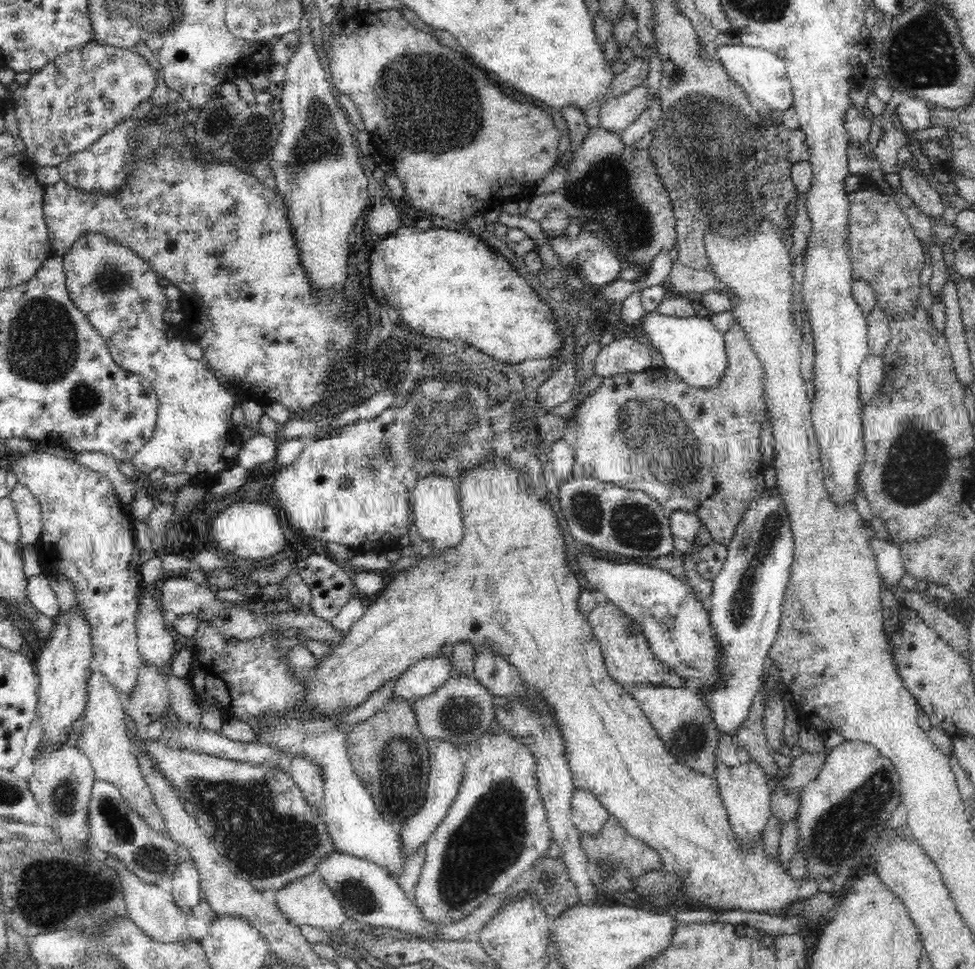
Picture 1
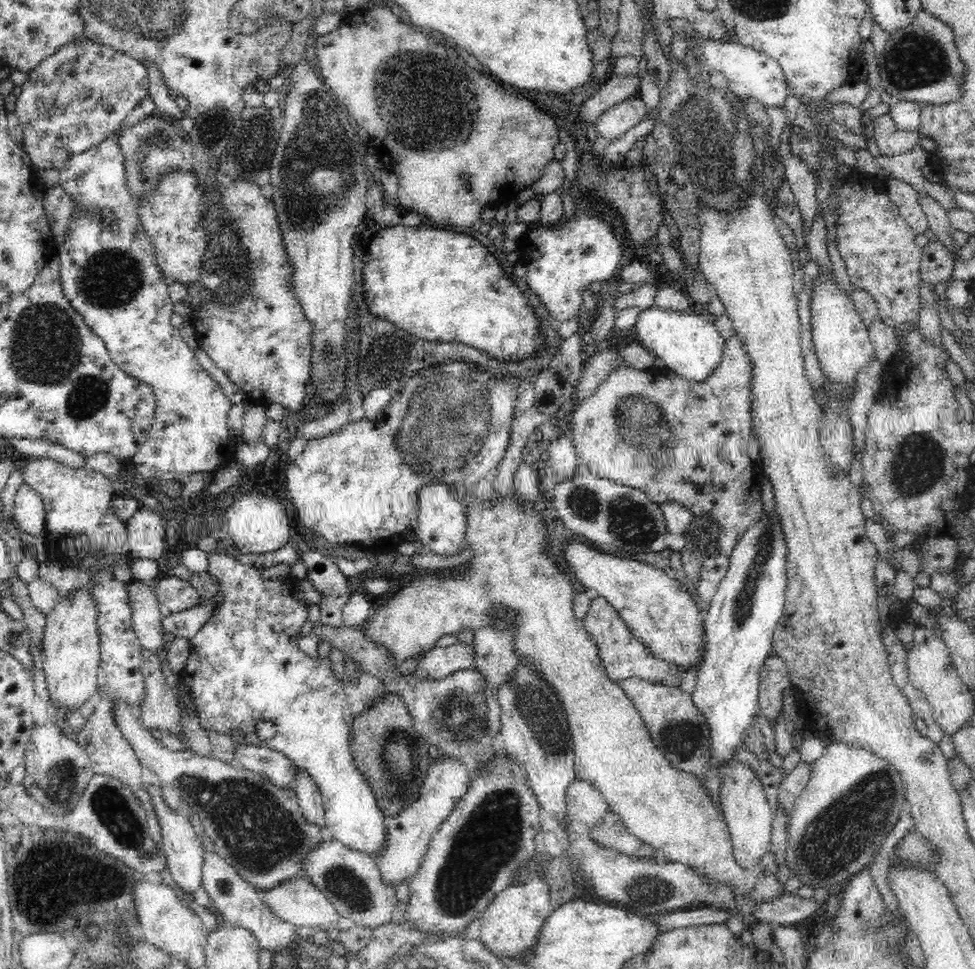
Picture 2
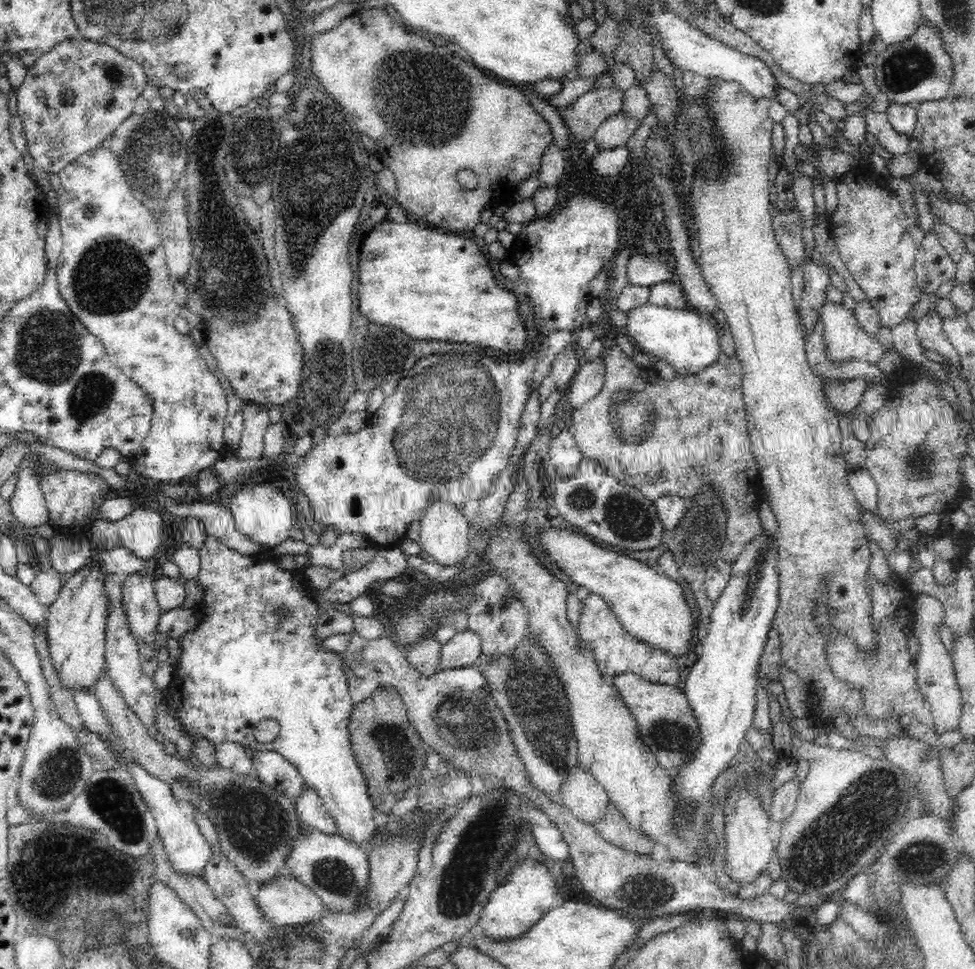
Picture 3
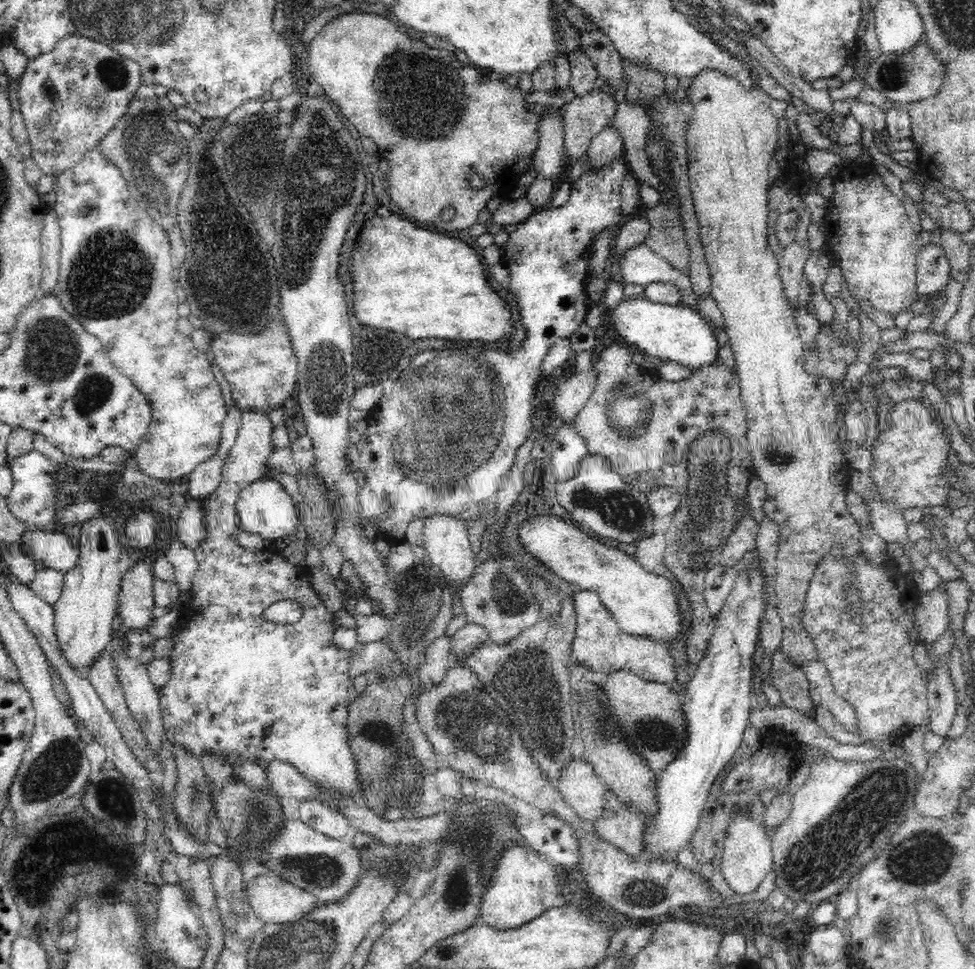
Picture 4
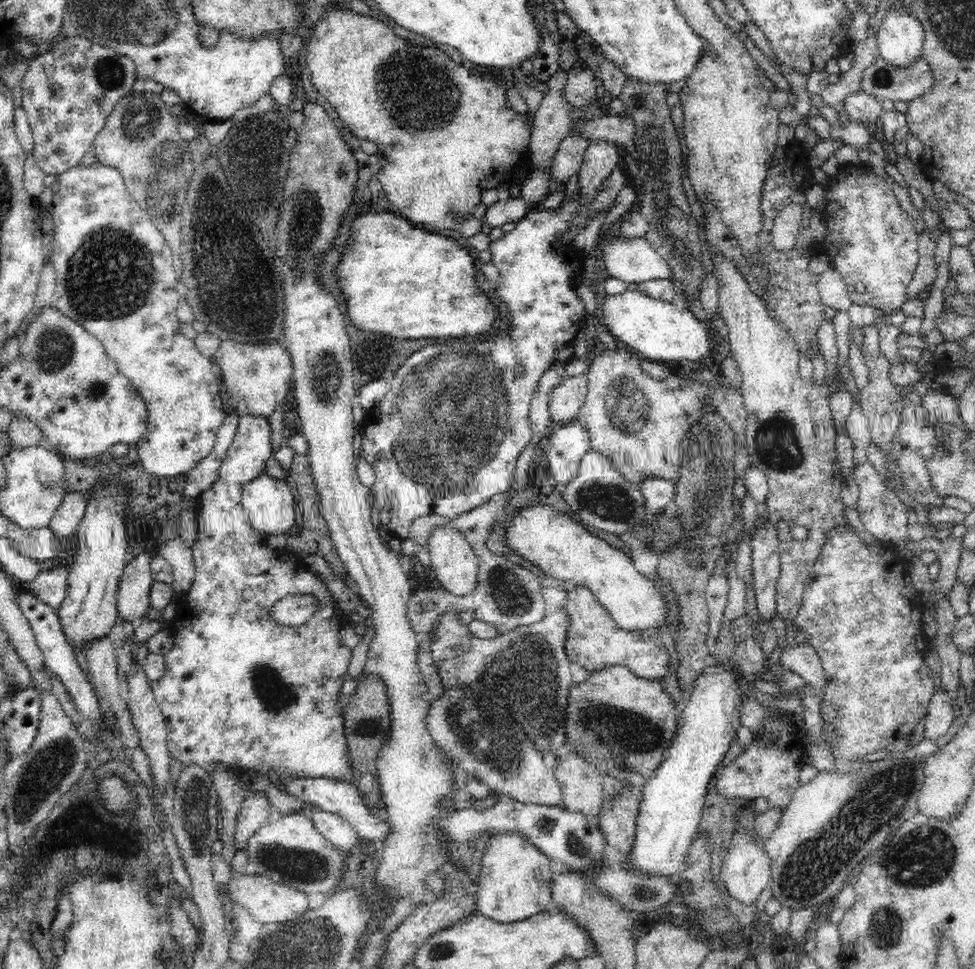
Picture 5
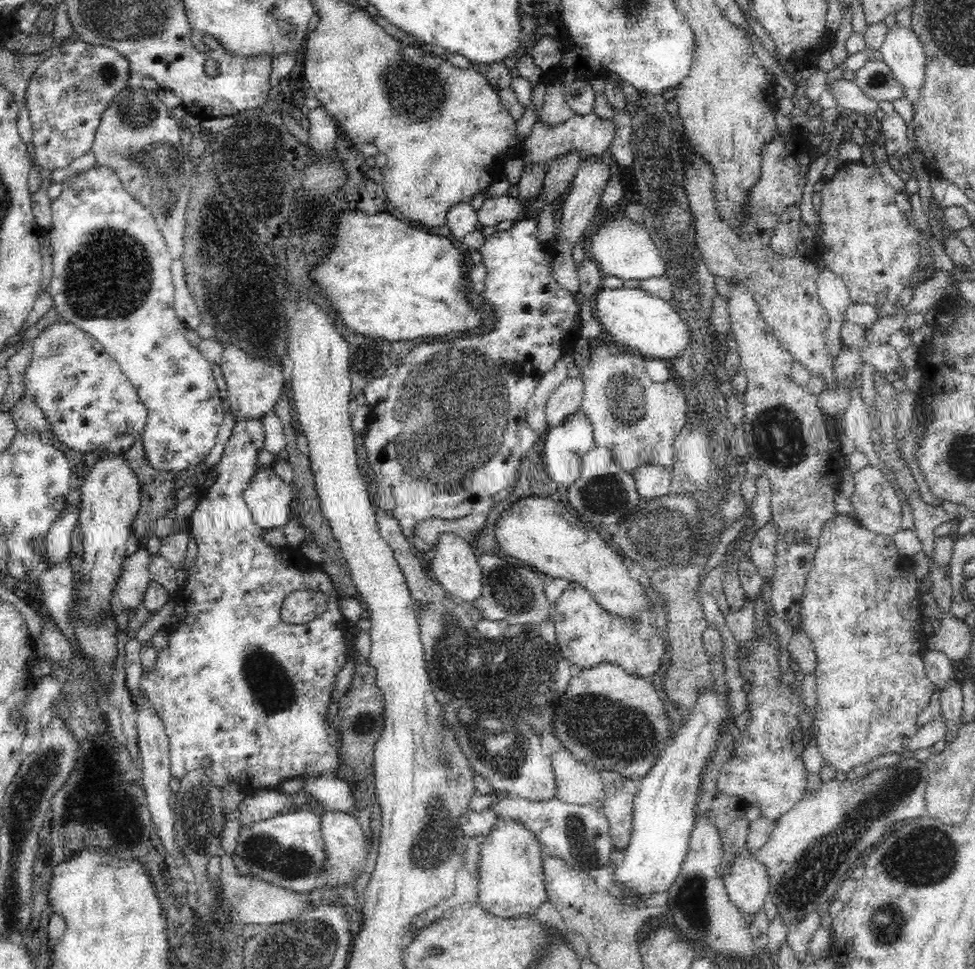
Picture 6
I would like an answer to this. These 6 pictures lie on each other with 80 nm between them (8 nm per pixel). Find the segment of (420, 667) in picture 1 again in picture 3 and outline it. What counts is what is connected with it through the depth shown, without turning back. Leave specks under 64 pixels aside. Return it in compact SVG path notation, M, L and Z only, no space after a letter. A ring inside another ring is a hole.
M470 629L457 632L441 647L440 672L458 667L474 666L481 653L482 641L478 634Z

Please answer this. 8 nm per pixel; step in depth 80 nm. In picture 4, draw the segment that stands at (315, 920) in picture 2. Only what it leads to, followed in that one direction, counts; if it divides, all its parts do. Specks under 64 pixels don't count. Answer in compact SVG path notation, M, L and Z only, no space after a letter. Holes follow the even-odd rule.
M264 873L245 884L245 900L265 923L295 923L316 910L316 896L280 876Z

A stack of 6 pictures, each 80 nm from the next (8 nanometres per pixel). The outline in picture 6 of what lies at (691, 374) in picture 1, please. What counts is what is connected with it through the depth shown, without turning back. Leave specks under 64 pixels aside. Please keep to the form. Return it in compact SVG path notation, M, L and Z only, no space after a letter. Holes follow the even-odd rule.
M636 283L636 287L622 287L610 289L601 287L596 293L596 319L604 333L612 340L614 346L621 344L630 351L638 352L645 359L649 358L674 358L674 356L682 355L684 348L688 348L692 352L692 342L690 342L690 334L688 334L689 322L683 316L678 316L674 312L674 308L670 306L667 300L650 296L644 292Z

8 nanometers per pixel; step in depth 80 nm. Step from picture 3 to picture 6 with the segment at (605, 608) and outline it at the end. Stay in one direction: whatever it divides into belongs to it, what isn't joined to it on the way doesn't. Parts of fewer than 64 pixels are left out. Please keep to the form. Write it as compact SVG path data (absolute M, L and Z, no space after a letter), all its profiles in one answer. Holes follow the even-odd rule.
M569 583L557 601L553 603L552 611L552 614L556 616L557 643L561 648L562 657L565 657L570 665L576 665L582 670L596 668L598 664L609 663L617 665L630 675L645 679L650 678L650 674L654 674L660 668L660 662L662 662L666 650L665 642L658 635L656 628L647 621L622 623L622 619L615 618L603 606L600 606L581 584Z

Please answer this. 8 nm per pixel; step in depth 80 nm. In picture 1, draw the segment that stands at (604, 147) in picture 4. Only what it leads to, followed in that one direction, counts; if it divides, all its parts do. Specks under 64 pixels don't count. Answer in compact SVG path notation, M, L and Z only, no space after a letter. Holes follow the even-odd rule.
M645 81L622 96L608 98L599 112L599 126L622 132L648 108L651 99Z

